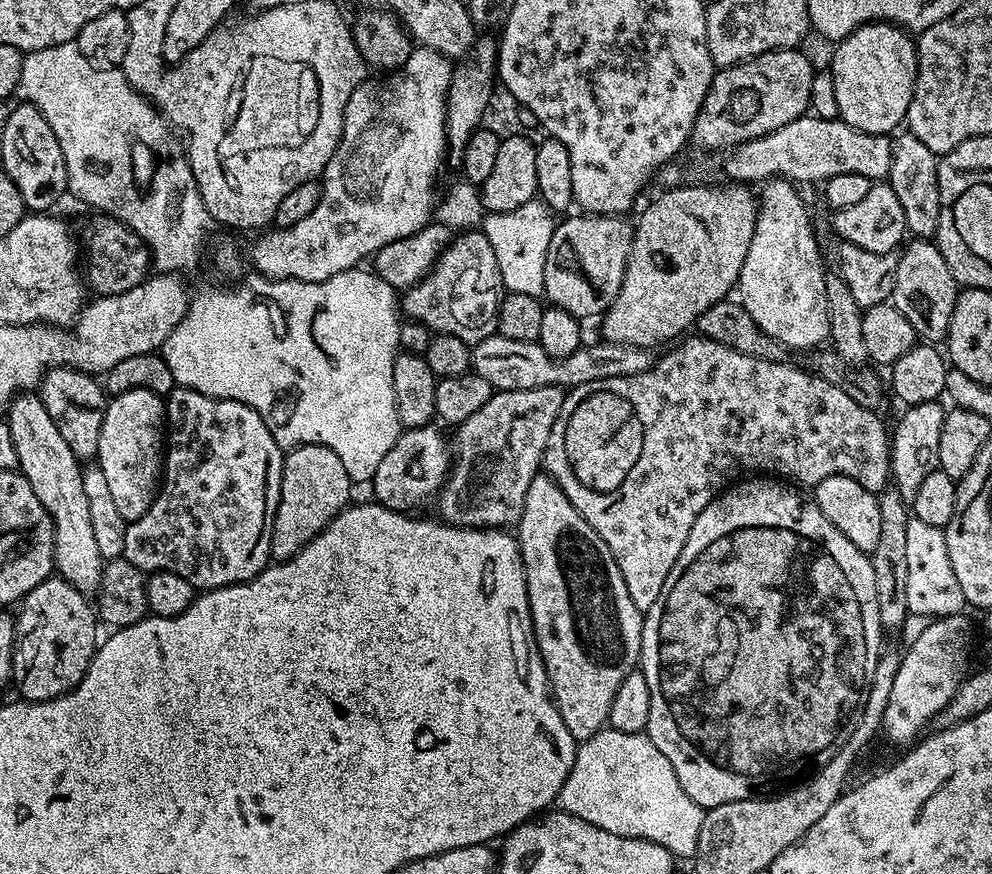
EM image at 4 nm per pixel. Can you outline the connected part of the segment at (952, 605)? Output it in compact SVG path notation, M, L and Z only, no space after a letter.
M912 518L906 526L906 602L909 613L931 618L963 613L966 601L958 578L954 578L954 566L950 566L950 554L946 550L944 529L929 526L927 522Z

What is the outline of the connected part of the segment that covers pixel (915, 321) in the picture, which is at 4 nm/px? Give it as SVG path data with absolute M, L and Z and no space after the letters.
M912 238L903 245L896 262L890 300L904 315L906 322L910 322L921 341L940 342L947 337L957 291L958 285L950 274L950 266L946 266L946 258L942 258L939 248L931 239Z

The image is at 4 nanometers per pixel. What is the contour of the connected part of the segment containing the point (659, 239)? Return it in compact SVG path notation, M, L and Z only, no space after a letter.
M701 182L695 186L681 186L661 191L661 196L645 210L637 221L635 237L633 240L632 252L629 255L628 264L625 266L624 277L617 296L613 299L606 311L606 328L610 331L611 338L615 345L632 345L647 350L654 349L655 344L663 340L672 340L679 332L691 329L696 319L703 314L710 306L719 304L721 300L729 295L728 291L737 287L737 280L742 270L742 262L746 262L746 254L750 250L750 240L754 238L754 230L758 219L758 196L751 192L749 185L744 182L723 182L724 184L712 184L713 182Z

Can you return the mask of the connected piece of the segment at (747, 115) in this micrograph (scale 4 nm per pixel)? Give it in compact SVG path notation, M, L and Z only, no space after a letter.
M778 48L774 52L767 52L755 56L753 60L736 64L733 68L719 69L713 75L712 85L700 107L700 116L696 119L696 128L704 135L703 143L708 146L742 144L745 140L770 134L786 126L786 122L794 122L809 111L810 86L814 82L816 73L817 69L813 68L806 54L796 48Z

